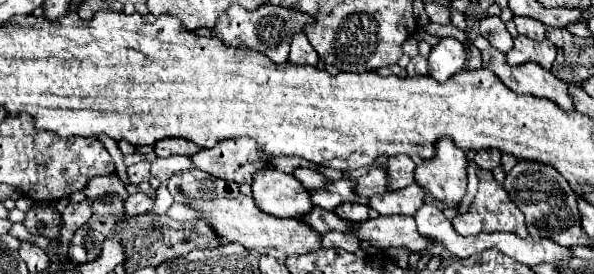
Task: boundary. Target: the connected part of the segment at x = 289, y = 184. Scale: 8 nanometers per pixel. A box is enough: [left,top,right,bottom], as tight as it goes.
[251,171,313,219]

